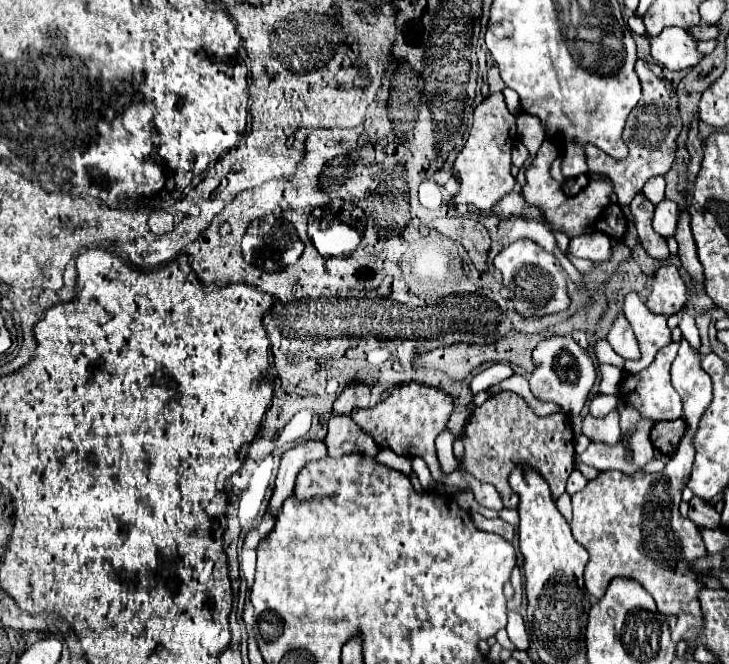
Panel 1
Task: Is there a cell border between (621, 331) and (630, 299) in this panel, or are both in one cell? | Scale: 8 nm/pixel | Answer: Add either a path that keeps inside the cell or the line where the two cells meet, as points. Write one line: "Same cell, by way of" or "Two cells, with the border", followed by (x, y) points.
Two cells, with the border (623, 312), (623, 314), (626, 316), (626, 319), (630, 322), (630, 325), (632, 326), (641, 353), (641, 357), (638, 360), (625, 360)

